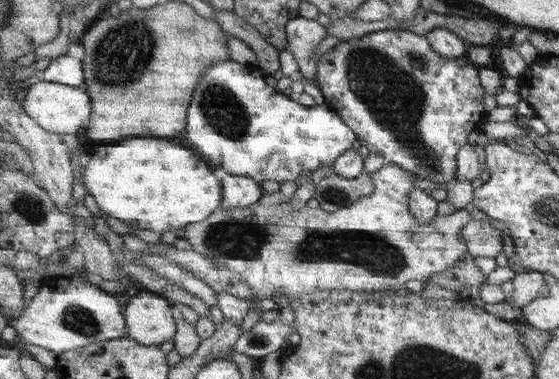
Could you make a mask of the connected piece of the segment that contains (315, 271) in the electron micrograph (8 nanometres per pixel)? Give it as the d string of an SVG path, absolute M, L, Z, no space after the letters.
M390 163L371 176L376 191L335 212L327 212L320 207L313 209L306 205L299 211L291 211L285 200L278 205L269 206L256 202L247 209L215 211L203 222L189 224L184 229L185 238L195 246L197 252L239 273L252 286L259 299L271 299L275 293L299 298L318 290L329 289L403 292L409 280L428 281L433 275L455 266L463 255L469 253L462 239L463 227L473 220L469 210L455 210L445 217L437 215L429 224L421 224L410 211L410 191L415 186L413 181L419 176Z

